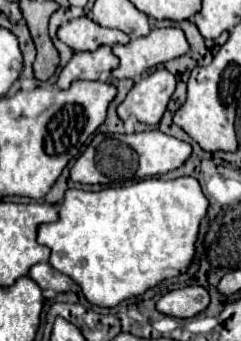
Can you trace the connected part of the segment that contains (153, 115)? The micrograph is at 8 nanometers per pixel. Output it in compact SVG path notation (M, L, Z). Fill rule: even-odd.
M157 68L155 72L145 74L139 82L135 82L123 100L123 106L139 122L157 124L175 92L175 84L175 76L169 70Z

